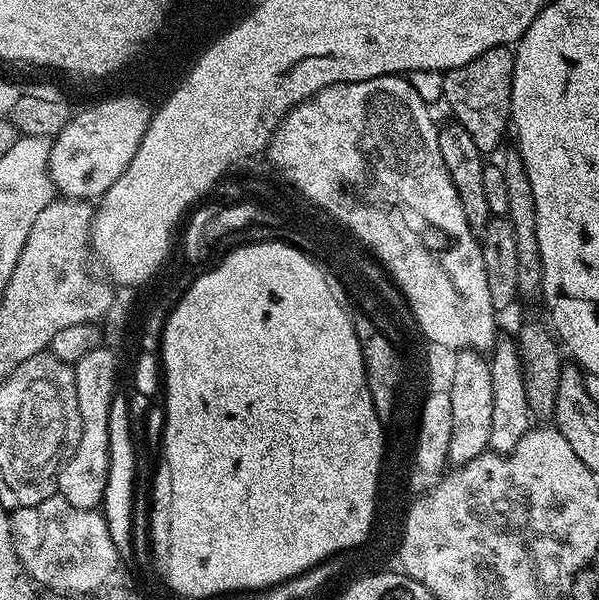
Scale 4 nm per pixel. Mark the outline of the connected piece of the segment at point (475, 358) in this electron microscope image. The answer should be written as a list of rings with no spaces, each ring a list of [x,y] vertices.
[[[459,351],[454,354],[451,386],[446,390],[453,407],[453,431],[449,435],[448,462],[464,465],[469,459],[488,452],[489,430],[493,428],[493,375],[491,362],[482,352]]]

